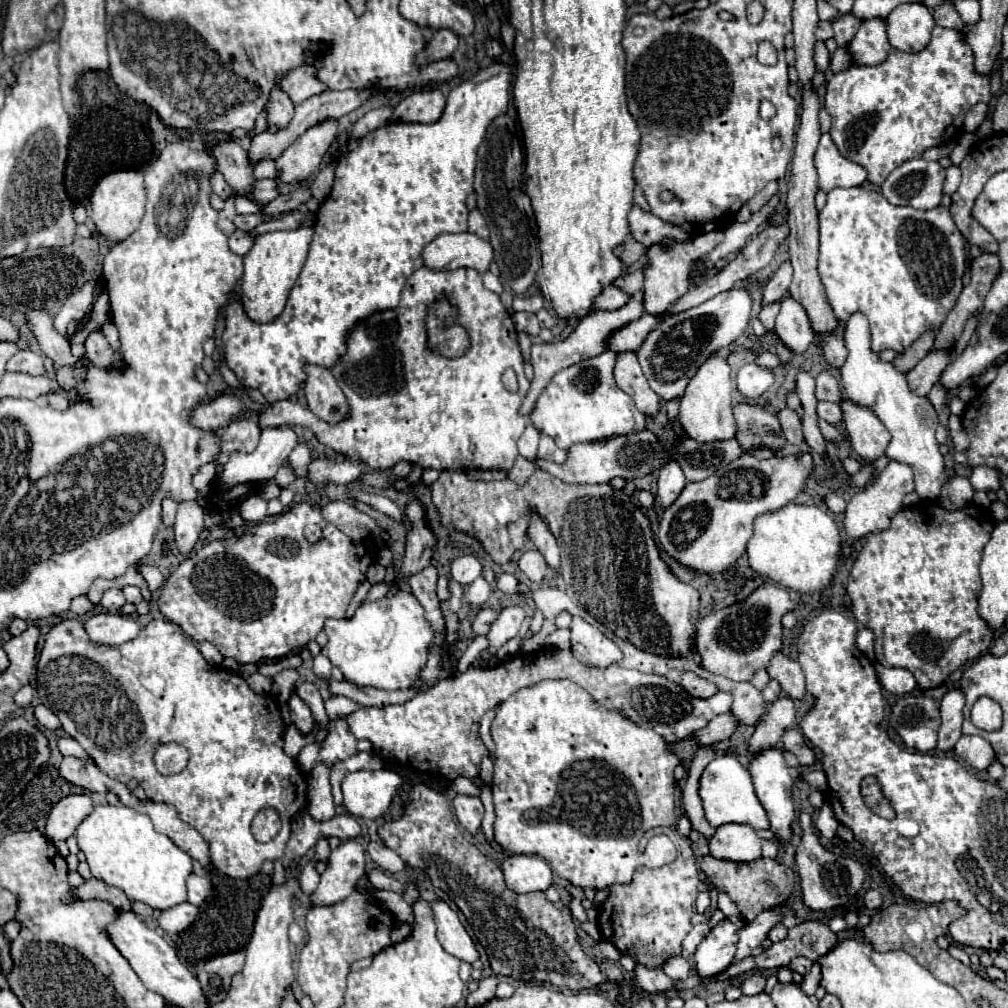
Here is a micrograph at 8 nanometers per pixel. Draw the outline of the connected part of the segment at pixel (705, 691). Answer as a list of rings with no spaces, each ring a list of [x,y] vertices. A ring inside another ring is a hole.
[[[684,672],[684,674],[682,674],[680,686],[682,686],[688,694],[692,694],[694,698],[710,698],[710,696],[714,696],[714,694],[718,692],[718,688],[716,688],[712,682],[704,680],[704,678],[700,678],[700,676],[692,674],[692,672]]]

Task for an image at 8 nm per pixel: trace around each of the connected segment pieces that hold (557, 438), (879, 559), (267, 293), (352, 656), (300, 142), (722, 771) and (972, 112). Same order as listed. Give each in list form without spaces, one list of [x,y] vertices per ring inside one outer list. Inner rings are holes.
[[[604,350],[602,354],[598,354],[590,360],[584,360],[584,362],[578,362],[578,364],[566,368],[566,370],[560,370],[552,378],[552,382],[546,386],[542,396],[538,398],[536,408],[530,414],[530,422],[538,430],[542,430],[544,434],[552,436],[554,442],[566,450],[574,444],[580,444],[580,442],[600,442],[600,440],[608,440],[614,436],[626,436],[626,434],[634,434],[634,432],[644,430],[646,416],[636,408],[634,400],[626,392],[622,392],[614,382],[614,374],[612,374],[614,360],[616,360],[616,352]]]
[[[924,500],[918,506],[902,508],[892,518],[888,530],[866,536],[866,544],[848,576],[846,590],[852,598],[854,618],[876,636],[876,660],[882,666],[906,668],[916,676],[922,690],[930,690],[940,686],[956,668],[988,652],[996,632],[978,614],[978,566],[992,528],[994,518],[988,508],[968,504],[962,510],[948,512],[934,500]]]
[[[304,212],[304,222],[300,224],[300,228],[256,236],[254,246],[244,256],[244,276],[242,276],[242,304],[252,320],[272,322],[284,310],[288,294],[296,284],[296,278],[306,262],[312,234],[314,234],[314,214]]]
[[[406,590],[360,604],[352,618],[328,618],[324,632],[328,644],[322,648],[322,654],[330,658],[332,666],[338,666],[344,678],[354,686],[380,690],[406,690],[418,682],[420,666],[424,666],[428,646],[432,646],[432,638],[436,636],[424,618],[424,608],[416,602],[416,596]]]
[[[326,120],[312,128],[288,146],[280,158],[276,158],[276,166],[282,182],[298,182],[310,176],[322,164],[324,154],[328,152],[332,140],[338,132],[338,120]]]
[[[720,754],[704,768],[704,772],[700,776],[700,798],[704,802],[706,820],[714,828],[718,828],[722,824],[730,824],[730,822],[748,824],[754,830],[770,828],[766,810],[762,808],[760,800],[756,798],[756,792],[752,786],[752,776],[750,776],[748,768],[742,766],[738,762],[738,758],[732,754]]]
[[[984,102],[972,106],[964,118],[964,130],[966,132],[974,132],[984,120],[986,120],[986,114],[988,114],[988,106]]]

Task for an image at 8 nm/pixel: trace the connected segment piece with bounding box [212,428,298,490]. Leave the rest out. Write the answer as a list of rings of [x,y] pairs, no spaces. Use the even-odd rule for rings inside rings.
[[[266,428],[262,430],[260,444],[252,454],[232,454],[226,466],[218,472],[216,482],[218,488],[230,488],[240,482],[262,484],[274,478],[286,456],[298,444],[298,436],[292,428]]]

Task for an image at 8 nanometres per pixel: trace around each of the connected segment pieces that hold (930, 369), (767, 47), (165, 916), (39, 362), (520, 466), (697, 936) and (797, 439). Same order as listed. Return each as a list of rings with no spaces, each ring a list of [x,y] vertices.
[[[934,350],[930,352],[926,358],[922,358],[908,374],[908,386],[912,386],[912,392],[914,394],[920,394],[920,396],[928,396],[928,392],[932,390],[932,386],[938,382],[942,370],[946,368],[948,364],[948,352],[942,352],[942,350]]]
[[[762,41],[758,45],[757,59],[764,65],[774,65],[778,56],[776,49],[768,41]]]
[[[182,902],[174,908],[168,908],[164,910],[160,916],[158,916],[158,926],[170,934],[178,934],[182,930],[186,930],[198,916],[198,908],[190,902]]]
[[[20,350],[18,354],[14,354],[8,364],[6,364],[8,372],[26,372],[32,376],[42,376],[46,374],[44,368],[44,358],[32,350]]]
[[[518,456],[516,462],[514,462],[514,466],[512,466],[512,470],[508,472],[508,478],[512,482],[516,482],[518,486],[524,486],[524,482],[528,482],[528,478],[532,476],[532,472],[534,472],[534,462]]]
[[[708,922],[696,924],[696,926],[690,930],[690,934],[684,938],[684,942],[682,942],[682,956],[690,960],[690,958],[694,956],[694,952],[696,952],[696,948],[698,948],[698,944],[702,942],[702,938],[704,938],[708,932],[710,932]]]
[[[784,408],[780,412],[780,424],[782,424],[782,430],[784,430],[784,436],[790,444],[796,444],[800,446],[804,442],[804,436],[802,436],[802,424],[800,424],[800,418],[796,416],[796,412],[792,408]]]

